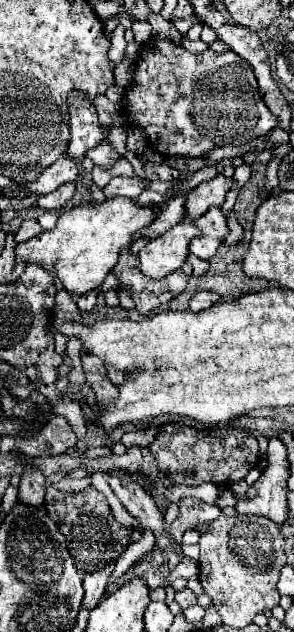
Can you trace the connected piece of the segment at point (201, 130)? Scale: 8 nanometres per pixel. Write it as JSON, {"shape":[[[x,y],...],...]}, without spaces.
{"shape":[[[150,38],[138,56],[136,78],[120,104],[124,120],[140,126],[162,156],[202,156],[216,146],[266,136],[278,118],[258,94],[252,66],[234,52],[192,54],[168,40]]]}

